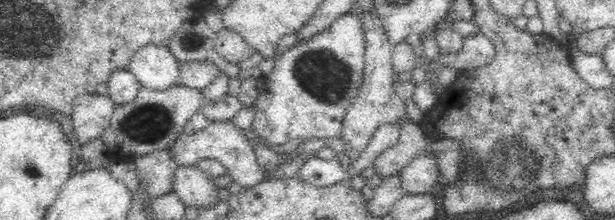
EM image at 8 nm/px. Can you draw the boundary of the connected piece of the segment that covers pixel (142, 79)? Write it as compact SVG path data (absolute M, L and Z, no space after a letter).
M148 44L130 54L124 69L134 76L138 85L164 89L175 84L177 63L165 45Z

